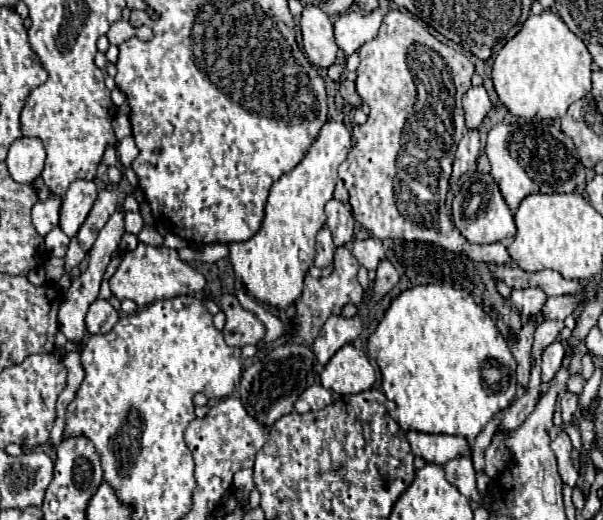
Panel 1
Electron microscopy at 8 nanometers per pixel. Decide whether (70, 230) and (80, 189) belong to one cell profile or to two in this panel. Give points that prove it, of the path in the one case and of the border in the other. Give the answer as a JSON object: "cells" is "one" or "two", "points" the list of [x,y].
{"cells":"one","points":[[70,209]]}

